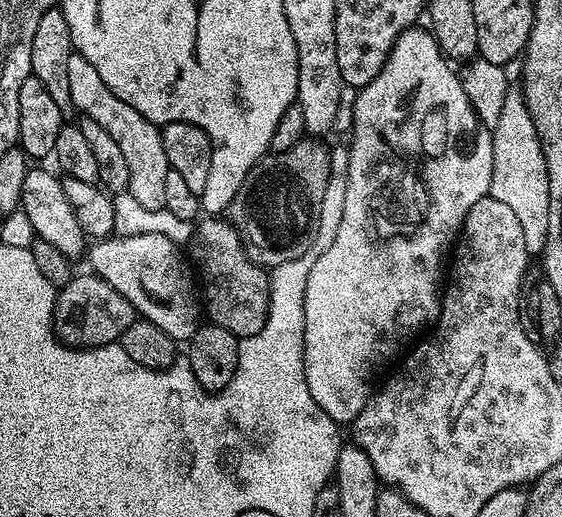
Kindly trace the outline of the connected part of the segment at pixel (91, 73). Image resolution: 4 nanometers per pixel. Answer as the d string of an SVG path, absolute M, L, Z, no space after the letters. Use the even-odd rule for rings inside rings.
M75 52L68 59L68 88L72 90L72 103L75 110L79 114L82 113L83 118L100 123L100 127L104 127L104 131L108 131L108 135L116 139L120 152L128 163L128 191L132 199L136 199L144 207L165 209L164 182L171 167L164 153L161 128L144 119L144 115L136 111L136 107L128 107L124 99L116 99L116 95L108 91L104 79L100 79L96 67L92 67L88 59L84 59Z

